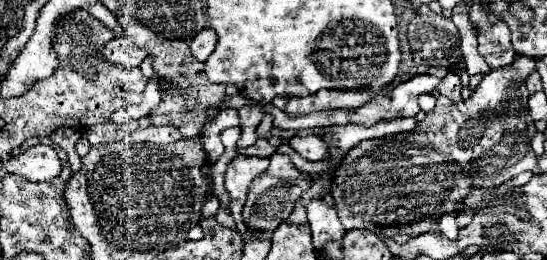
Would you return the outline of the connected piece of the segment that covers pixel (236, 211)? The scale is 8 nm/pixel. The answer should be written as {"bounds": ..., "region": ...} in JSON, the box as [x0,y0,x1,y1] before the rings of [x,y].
{"bounds":[225,155,271,237],"region":[[[235,155],[231,159],[231,163],[227,165],[225,171],[225,187],[231,195],[231,215],[237,223],[237,233],[241,237],[251,237],[251,235],[259,235],[259,237],[271,237],[271,233],[251,233],[241,217],[241,209],[243,203],[247,199],[247,185],[251,185],[251,181],[263,173],[263,169],[267,169],[267,157],[245,157],[245,155]]]}

